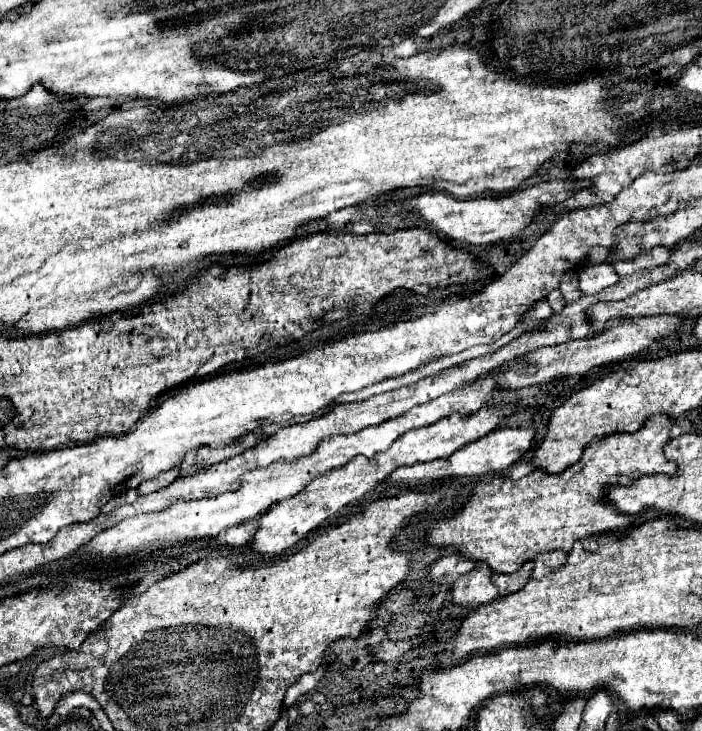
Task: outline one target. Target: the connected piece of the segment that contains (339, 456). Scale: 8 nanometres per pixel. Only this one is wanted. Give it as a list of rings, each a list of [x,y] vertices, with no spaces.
[[[488,376],[488,378],[484,378],[476,384],[462,386],[454,392],[448,392],[448,394],[444,394],[444,396],[432,400],[432,402],[414,406],[406,414],[392,418],[390,422],[384,422],[380,426],[368,426],[368,428],[364,428],[364,430],[360,430],[352,436],[332,436],[332,438],[324,440],[316,448],[316,452],[310,454],[308,458],[300,458],[296,462],[274,462],[274,466],[248,472],[244,476],[242,488],[238,488],[236,492],[226,492],[226,494],[210,496],[210,498],[202,498],[202,500],[178,500],[178,502],[172,502],[170,506],[166,506],[160,512],[148,512],[148,514],[142,514],[142,516],[126,518],[126,520],[118,522],[116,526],[100,532],[92,542],[82,546],[80,552],[92,552],[94,556],[116,558],[116,560],[118,558],[142,558],[142,556],[156,554],[162,546],[174,544],[178,538],[180,538],[180,542],[188,542],[192,538],[198,538],[198,540],[216,538],[224,528],[242,524],[242,522],[258,516],[260,512],[268,510],[274,502],[280,502],[284,498],[292,498],[294,494],[302,492],[308,486],[308,482],[312,482],[316,476],[348,464],[358,454],[372,456],[376,452],[384,452],[384,450],[388,450],[388,446],[392,446],[392,442],[398,436],[402,436],[404,432],[408,432],[412,428],[430,426],[430,424],[434,424],[440,418],[446,418],[450,414],[466,416],[466,414],[480,410],[482,406],[486,406],[492,400],[494,388],[496,388],[496,376]]]

